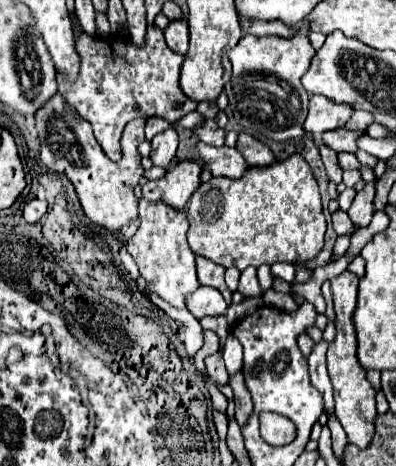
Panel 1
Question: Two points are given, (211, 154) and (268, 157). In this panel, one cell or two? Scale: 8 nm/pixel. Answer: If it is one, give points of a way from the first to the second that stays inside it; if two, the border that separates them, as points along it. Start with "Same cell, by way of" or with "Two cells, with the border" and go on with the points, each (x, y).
Two cells, with the border (236, 147), (241, 152), (241, 155), (243, 155), (243, 157), (247, 160), (247, 163), (250, 165), (250, 167)

